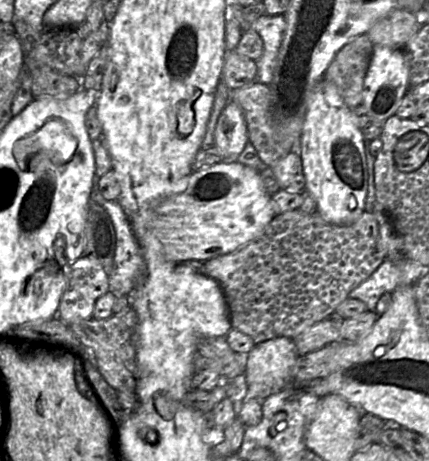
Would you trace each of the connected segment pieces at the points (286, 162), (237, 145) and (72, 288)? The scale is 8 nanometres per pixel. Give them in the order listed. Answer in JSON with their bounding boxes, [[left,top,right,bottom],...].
[[272,152,305,192],[214,101,248,160],[58,254,110,324]]

